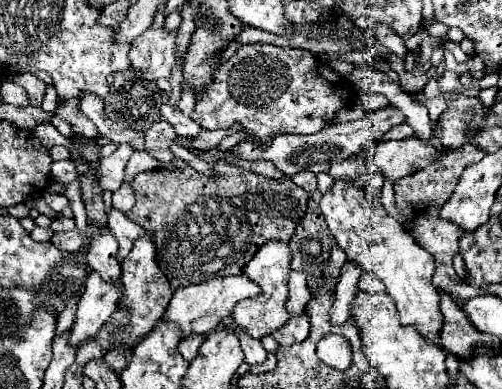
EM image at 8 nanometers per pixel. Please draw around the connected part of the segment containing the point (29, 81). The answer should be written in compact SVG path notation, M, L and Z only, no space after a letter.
M18 74L16 84L20 84L28 92L32 106L42 106L42 100L46 94L46 82L36 78L34 74Z

